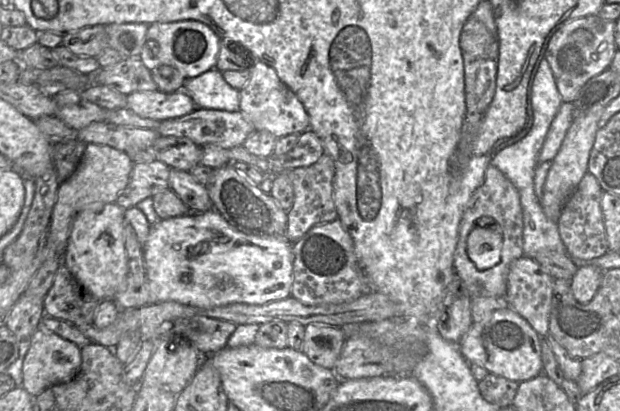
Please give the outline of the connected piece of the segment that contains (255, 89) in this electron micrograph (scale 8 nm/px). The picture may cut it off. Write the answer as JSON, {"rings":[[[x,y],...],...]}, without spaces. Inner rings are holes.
{"rings":[[[263,62],[250,68],[250,78],[239,90],[240,111],[256,131],[268,131],[277,139],[282,136],[300,134],[309,129],[309,116],[297,96],[279,79],[275,70]]]}

